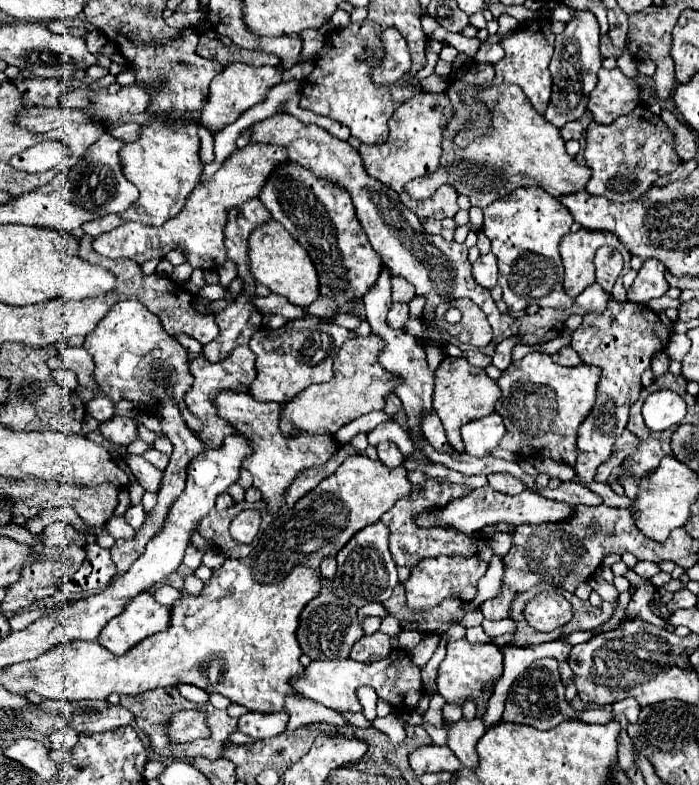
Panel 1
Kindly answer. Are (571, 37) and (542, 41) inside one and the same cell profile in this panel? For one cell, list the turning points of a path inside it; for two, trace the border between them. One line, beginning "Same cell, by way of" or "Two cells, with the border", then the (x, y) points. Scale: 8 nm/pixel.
Two cells, with the border (544, 115), (545, 111), (547, 110), (550, 101), (550, 96), (552, 93), (552, 75), (549, 71), (549, 65), (554, 55), (556, 35)

